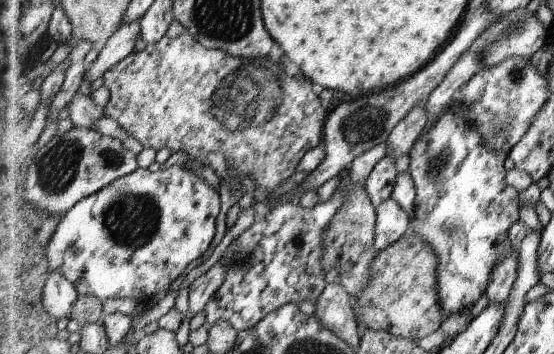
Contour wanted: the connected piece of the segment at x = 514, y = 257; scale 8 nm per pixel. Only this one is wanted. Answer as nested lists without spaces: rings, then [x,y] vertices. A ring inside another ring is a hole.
[[[511,246],[511,254],[507,259],[500,260],[500,266],[497,266],[491,282],[487,286],[487,296],[490,303],[504,305],[509,297],[513,282],[517,275],[518,249]]]

